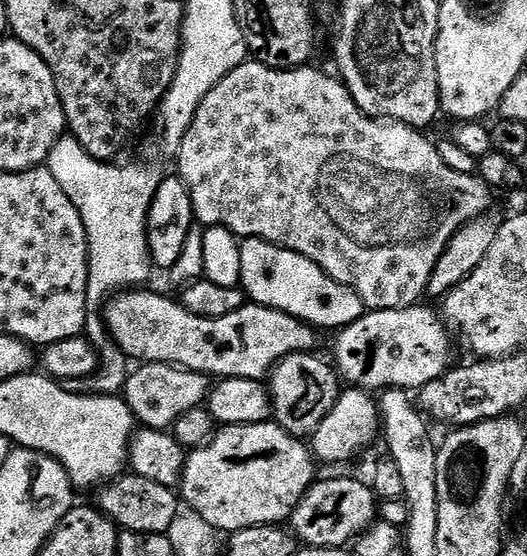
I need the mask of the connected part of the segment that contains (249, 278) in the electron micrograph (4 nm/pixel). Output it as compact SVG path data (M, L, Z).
M256 237L246 238L240 248L240 286L246 296L261 307L279 309L291 317L302 319L315 329L340 329L359 321L359 317L365 314L367 308L364 301L347 285L332 279L315 261Z

